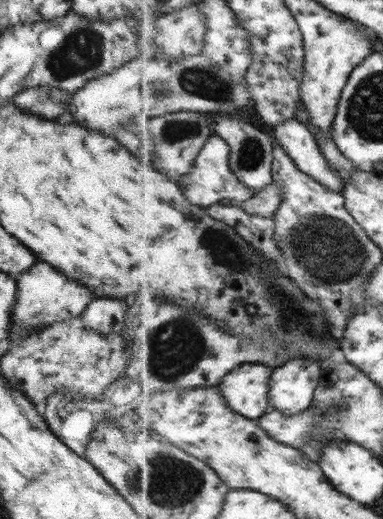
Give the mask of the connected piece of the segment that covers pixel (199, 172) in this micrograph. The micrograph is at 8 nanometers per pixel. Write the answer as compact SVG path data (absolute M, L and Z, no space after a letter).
M214 134L206 142L190 173L178 181L178 184L184 189L185 196L190 203L205 209L224 201L224 199L230 199L235 203L244 203L247 199L252 199L255 196L255 193L245 183L242 183L232 171L231 144L217 134Z

